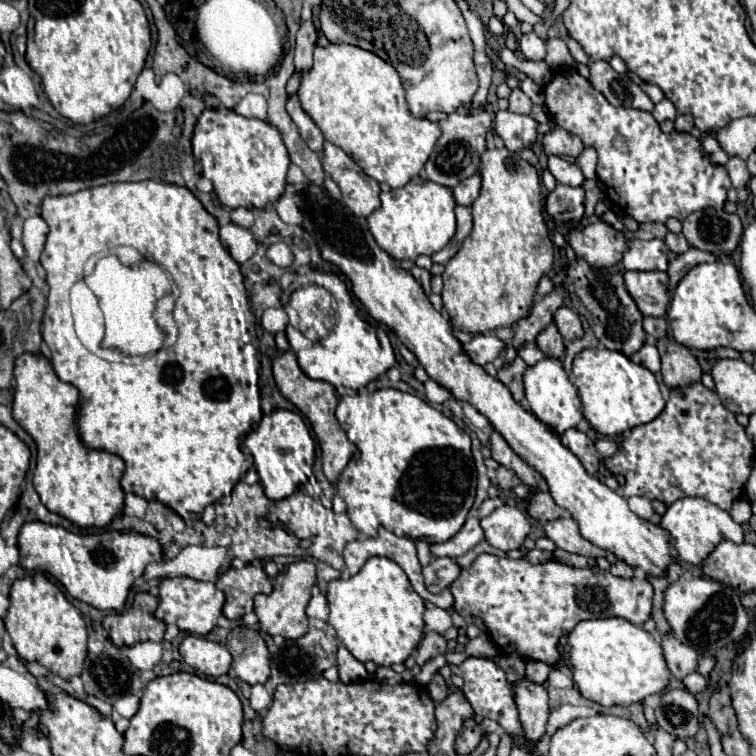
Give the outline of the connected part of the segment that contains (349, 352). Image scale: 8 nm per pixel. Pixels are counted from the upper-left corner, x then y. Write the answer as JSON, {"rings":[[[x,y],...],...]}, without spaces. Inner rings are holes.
{"rings":[[[311,270],[307,276],[297,276],[297,280],[291,286],[295,290],[295,288],[301,288],[305,284],[319,284],[319,286],[323,286],[325,290],[329,290],[333,294],[333,298],[339,304],[339,318],[337,318],[335,330],[331,334],[327,334],[325,338],[317,340],[317,342],[305,340],[293,326],[287,328],[287,336],[289,336],[291,348],[295,350],[295,354],[299,358],[301,370],[309,378],[325,380],[325,382],[333,384],[335,388],[343,386],[343,388],[357,390],[357,388],[367,386],[369,382],[377,380],[381,374],[385,374],[389,368],[395,366],[395,354],[383,354],[383,348],[381,348],[379,338],[375,334],[375,328],[359,316],[357,306],[351,300],[351,294],[349,294],[347,286],[345,286],[345,282],[337,274]]]}

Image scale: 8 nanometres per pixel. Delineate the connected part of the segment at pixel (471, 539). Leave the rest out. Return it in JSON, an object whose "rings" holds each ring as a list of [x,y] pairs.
{"rings":[[[467,518],[463,528],[447,542],[431,544],[431,552],[435,556],[447,556],[447,558],[457,558],[469,552],[475,544],[479,544],[485,538],[483,528],[479,526],[479,518]]]}

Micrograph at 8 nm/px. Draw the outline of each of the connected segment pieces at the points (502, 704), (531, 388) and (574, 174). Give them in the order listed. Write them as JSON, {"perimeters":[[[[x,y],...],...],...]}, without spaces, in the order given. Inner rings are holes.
{"perimeters":[[[[467,658],[461,666],[461,678],[465,680],[463,686],[463,694],[469,700],[469,704],[473,706],[475,714],[481,714],[483,718],[491,718],[495,720],[505,732],[513,734],[523,734],[521,732],[521,724],[519,724],[519,714],[517,714],[517,706],[513,700],[513,690],[505,678],[505,672],[491,660],[487,658]]],[[[543,358],[535,366],[529,366],[525,372],[525,396],[531,402],[531,410],[535,416],[551,426],[553,432],[563,434],[569,428],[575,428],[577,422],[583,418],[581,414],[581,400],[577,396],[577,388],[571,384],[561,360],[557,358]]],[[[549,156],[549,170],[555,176],[555,180],[565,186],[581,186],[585,182],[585,176],[579,170],[579,166],[567,162],[561,156]]]]}

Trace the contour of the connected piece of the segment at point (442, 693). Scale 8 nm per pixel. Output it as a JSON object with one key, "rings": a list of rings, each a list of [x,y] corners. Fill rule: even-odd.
{"rings":[[[435,672],[433,678],[429,680],[427,692],[429,692],[429,696],[431,696],[435,702],[443,702],[443,700],[449,696],[449,686],[447,686],[445,678],[443,678],[439,672]]]}

